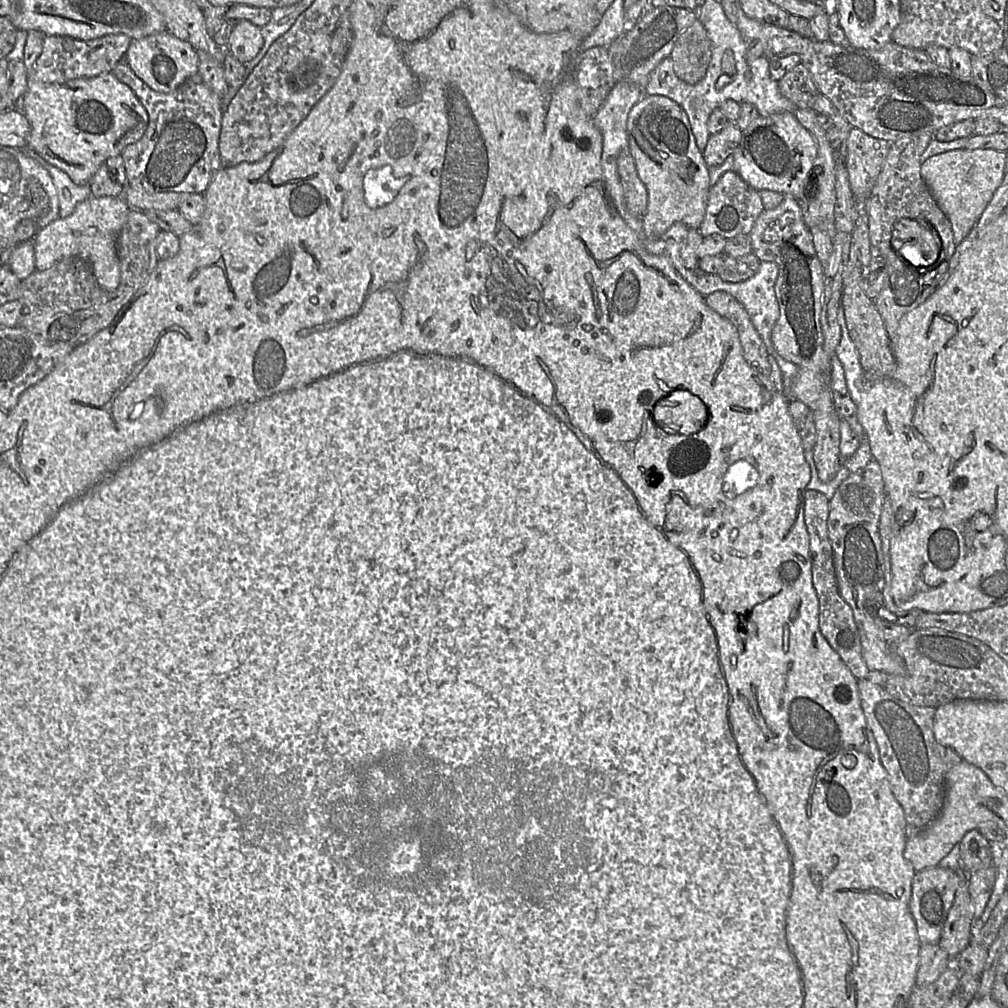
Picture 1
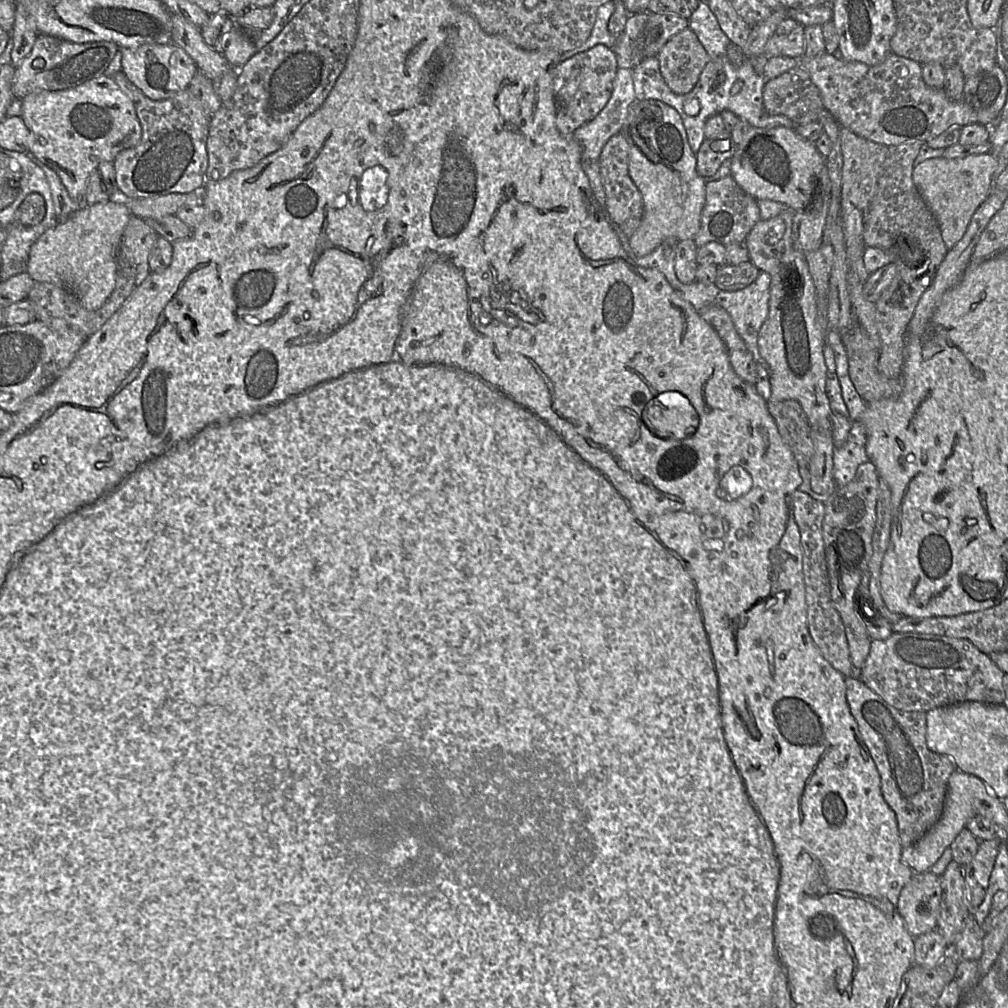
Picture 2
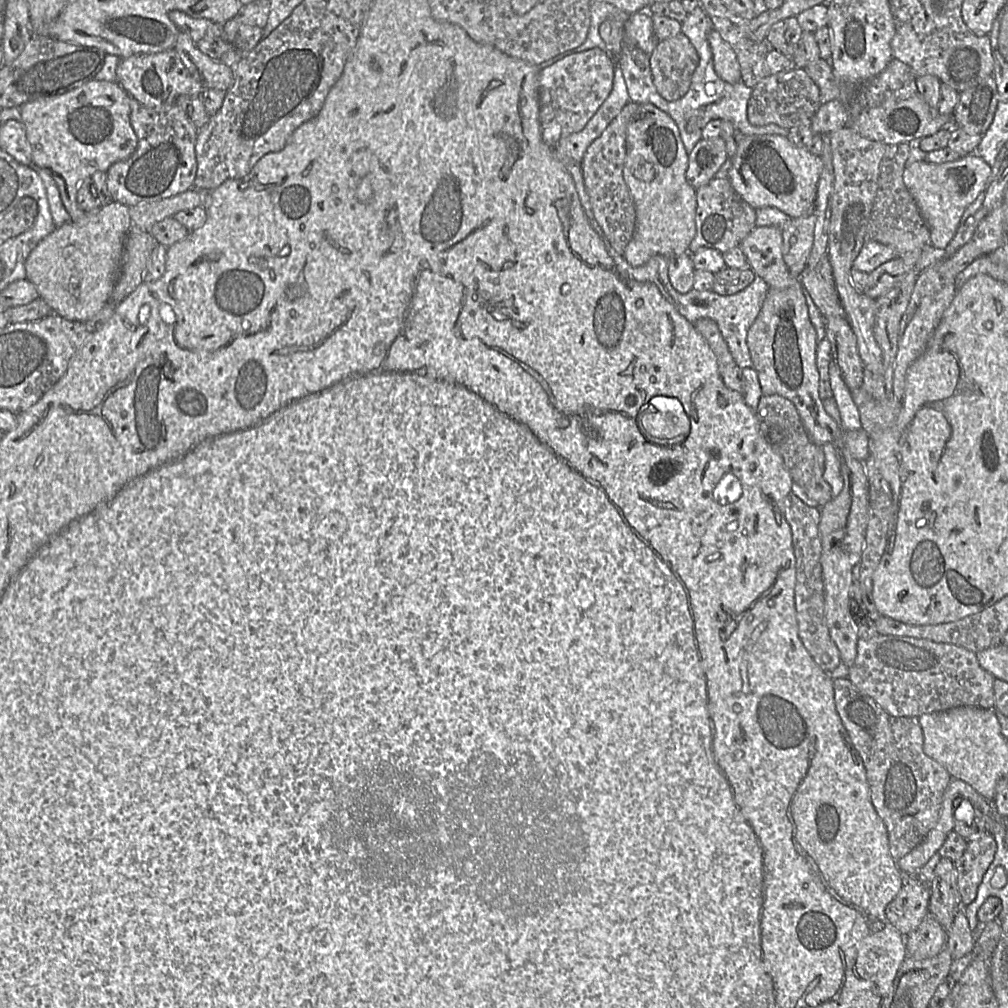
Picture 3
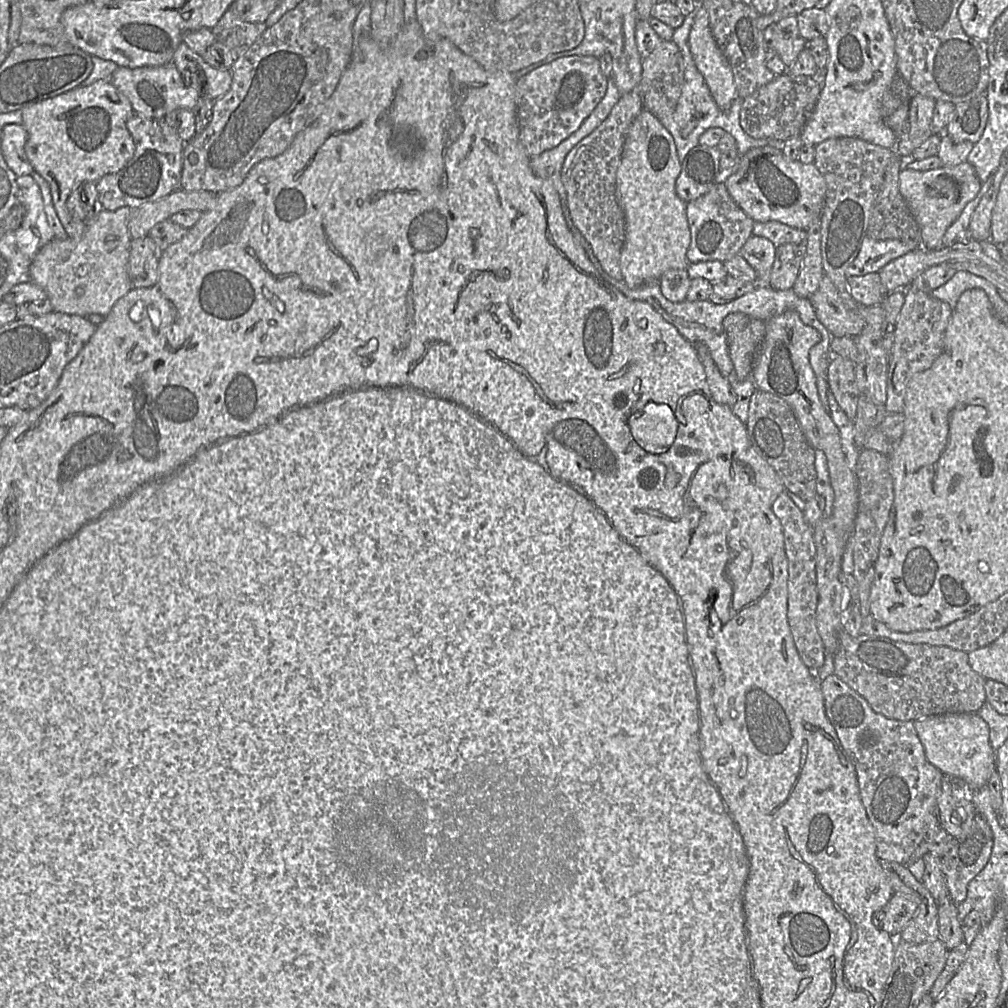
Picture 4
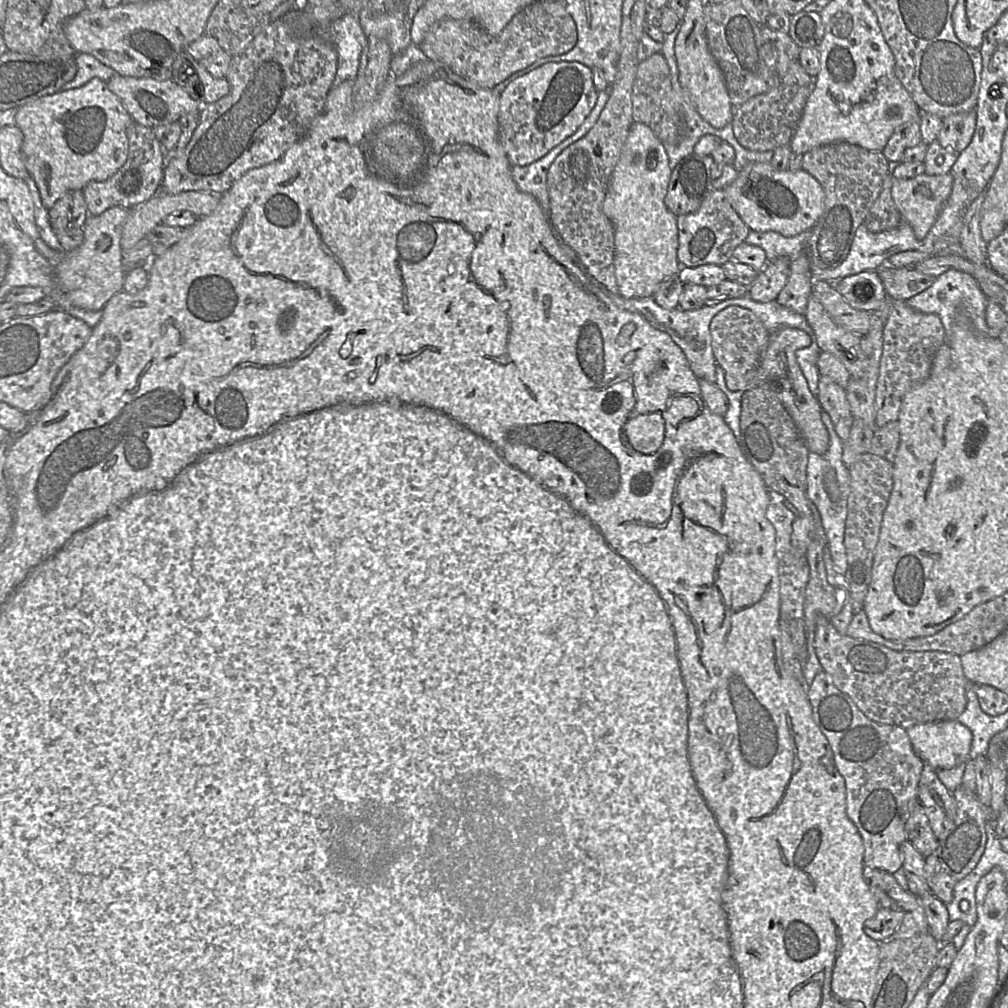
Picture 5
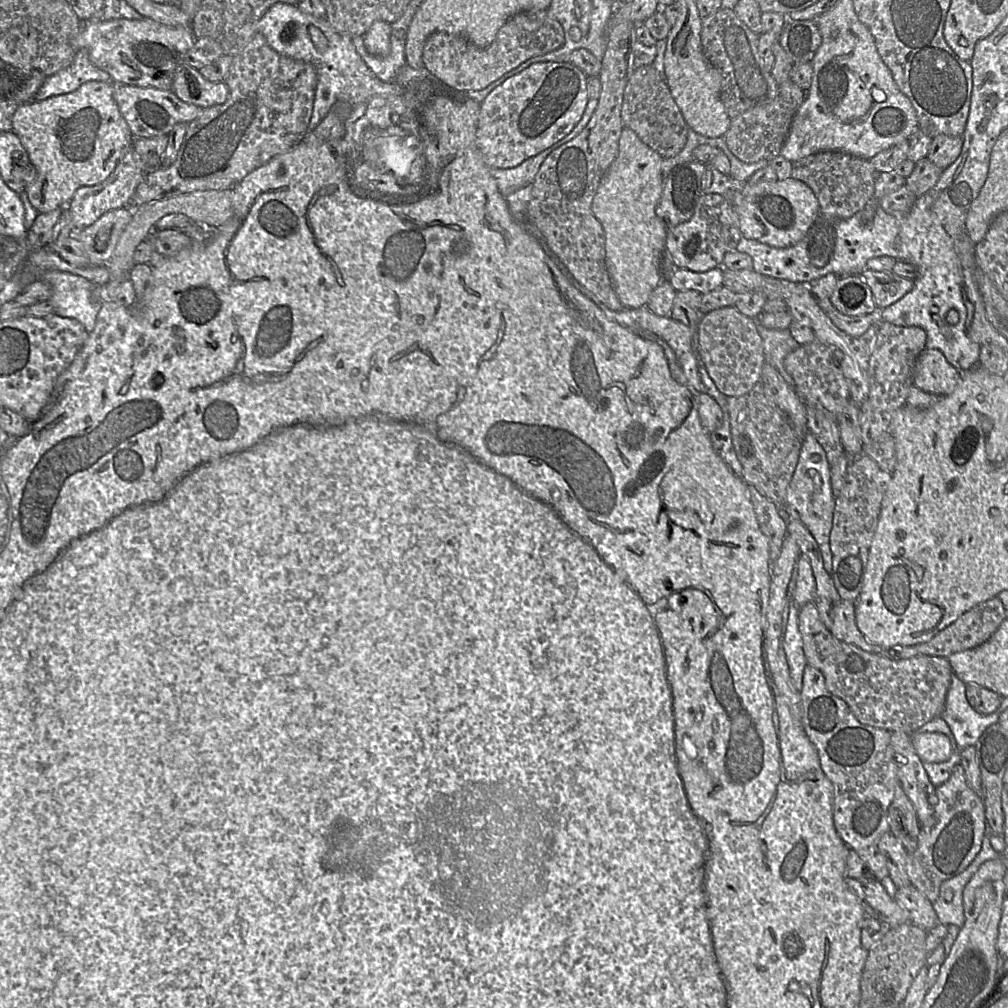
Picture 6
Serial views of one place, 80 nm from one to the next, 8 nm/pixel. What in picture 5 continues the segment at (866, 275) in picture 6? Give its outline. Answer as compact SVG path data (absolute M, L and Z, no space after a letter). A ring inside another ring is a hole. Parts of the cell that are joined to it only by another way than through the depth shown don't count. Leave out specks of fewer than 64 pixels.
M879 268L876 272L892 302L908 300L929 288L936 279L914 268Z

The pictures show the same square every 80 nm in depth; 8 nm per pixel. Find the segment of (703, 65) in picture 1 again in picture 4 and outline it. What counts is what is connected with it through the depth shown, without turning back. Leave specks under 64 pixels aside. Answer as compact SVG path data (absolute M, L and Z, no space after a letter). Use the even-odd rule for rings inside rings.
M662 40L652 53L642 60L642 78L637 86L637 92L642 101L642 107L654 114L670 115L674 112L682 92L685 63L677 44L672 40Z

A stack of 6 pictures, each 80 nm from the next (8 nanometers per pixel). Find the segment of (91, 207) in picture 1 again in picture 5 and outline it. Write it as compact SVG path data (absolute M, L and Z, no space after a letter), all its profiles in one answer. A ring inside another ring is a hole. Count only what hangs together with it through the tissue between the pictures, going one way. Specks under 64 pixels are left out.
M115 206L98 216L89 216L83 225L82 244L73 251L63 252L54 272L57 286L71 306L103 310L109 299L123 290L126 270L120 241L129 213L130 209Z

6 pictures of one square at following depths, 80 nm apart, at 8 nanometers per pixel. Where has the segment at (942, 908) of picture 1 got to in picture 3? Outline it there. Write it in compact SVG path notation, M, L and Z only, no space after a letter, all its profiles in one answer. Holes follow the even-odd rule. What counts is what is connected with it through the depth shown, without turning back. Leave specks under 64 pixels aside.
M903 873L903 886L886 907L888 921L904 936L918 928L929 913L929 884Z

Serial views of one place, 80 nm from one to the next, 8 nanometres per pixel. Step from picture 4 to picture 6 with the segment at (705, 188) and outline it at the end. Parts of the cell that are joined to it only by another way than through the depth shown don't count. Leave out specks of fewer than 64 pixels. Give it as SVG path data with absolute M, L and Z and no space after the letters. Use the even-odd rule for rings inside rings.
M693 159L672 169L664 178L656 215L668 229L688 221L694 214L698 200L704 193L701 179L707 165Z

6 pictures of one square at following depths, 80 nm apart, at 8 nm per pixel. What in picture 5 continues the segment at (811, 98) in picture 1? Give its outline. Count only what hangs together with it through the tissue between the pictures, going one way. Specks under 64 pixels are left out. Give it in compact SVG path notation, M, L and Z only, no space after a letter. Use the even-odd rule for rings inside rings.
M814 80L808 85L787 85L780 82L768 92L756 95L735 108L731 124L737 141L744 148L759 152L774 151L789 144L814 87Z

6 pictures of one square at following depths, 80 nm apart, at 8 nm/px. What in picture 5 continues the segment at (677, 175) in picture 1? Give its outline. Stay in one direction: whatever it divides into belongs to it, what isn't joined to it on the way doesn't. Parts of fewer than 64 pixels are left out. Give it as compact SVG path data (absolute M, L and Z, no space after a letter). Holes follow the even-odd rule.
M633 122L632 125L630 126L629 133L627 135L627 138L625 140L624 146L622 148L622 152L621 152L620 158L619 158L617 164L615 165L615 167L613 169L613 172L611 174L611 177L610 177L610 180L609 180L609 184L608 184L607 193L606 193L606 196L605 196L605 199L604 199L604 202L603 202L603 206L602 206L602 210L603 210L604 214L610 219L610 221L612 222L612 224L614 226L614 239L615 239L614 266L615 266L615 277L616 277L616 282L617 282L617 292L623 298L626 298L626 299L634 299L634 298L647 298L647 297L651 297L654 294L654 292L656 291L657 287L665 279L667 279L667 278L669 278L669 277L677 274L681 267L685 267L685 266L681 266L681 264L679 263L678 258L677 258L677 249L678 249L677 218L678 218L678 216L676 216L675 214L673 214L672 212L670 212L668 210L668 208L666 207L665 203L664 203L664 199L665 199L665 196L666 196L667 190L668 190L668 184L669 184L669 180L670 180L670 177L671 177L671 173L672 173L672 168L669 166L668 154L667 154L666 148L663 145L663 143L655 136L655 134L651 130L651 128L649 128L647 125L645 125L643 123L640 123L640 122Z

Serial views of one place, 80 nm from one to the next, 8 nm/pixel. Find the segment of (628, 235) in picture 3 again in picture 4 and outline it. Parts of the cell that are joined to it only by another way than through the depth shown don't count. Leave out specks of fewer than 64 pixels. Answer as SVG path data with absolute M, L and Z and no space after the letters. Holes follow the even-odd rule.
M637 87L622 94L608 117L567 154L560 172L572 223L591 246L602 270L616 280L622 280L620 254L626 237L625 215L616 197L616 173L626 135L641 109Z

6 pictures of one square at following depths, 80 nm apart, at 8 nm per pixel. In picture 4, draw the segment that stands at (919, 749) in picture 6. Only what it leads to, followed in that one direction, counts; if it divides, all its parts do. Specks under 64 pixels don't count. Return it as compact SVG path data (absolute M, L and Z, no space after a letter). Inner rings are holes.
M946 713L914 721L927 760L946 777L964 780L971 789L986 786L995 770L996 751L990 744L988 724L977 713Z

